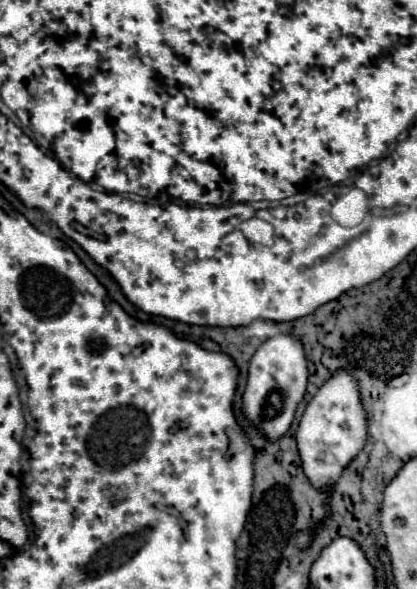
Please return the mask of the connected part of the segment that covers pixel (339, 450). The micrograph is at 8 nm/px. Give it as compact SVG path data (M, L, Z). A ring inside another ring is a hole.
M346 370L336 372L332 380L324 382L324 386L308 402L308 408L296 430L296 440L298 440L298 450L303 461L302 467L306 470L306 476L310 478L310 482L316 488L324 488L324 486L332 488L336 478L342 474L342 470L362 450L366 442L366 410L360 404L358 382ZM308 416L312 418L310 424L306 424Z

